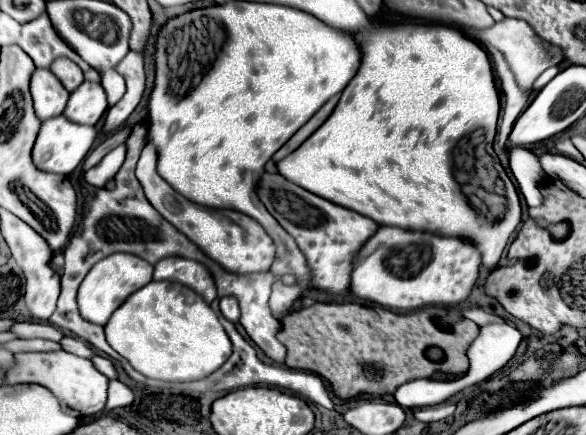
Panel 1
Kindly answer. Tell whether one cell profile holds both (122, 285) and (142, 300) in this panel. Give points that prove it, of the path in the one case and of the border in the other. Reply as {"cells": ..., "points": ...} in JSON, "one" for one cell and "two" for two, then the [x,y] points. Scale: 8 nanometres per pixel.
{"cells":"two","points":[[104,327],[112,317],[112,314],[134,292],[147,286],[153,279]]}

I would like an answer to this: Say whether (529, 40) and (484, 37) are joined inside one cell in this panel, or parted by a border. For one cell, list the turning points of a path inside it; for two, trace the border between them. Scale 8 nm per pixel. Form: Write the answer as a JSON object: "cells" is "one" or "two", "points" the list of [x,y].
{"cells":"one","points":[[507,34]]}

